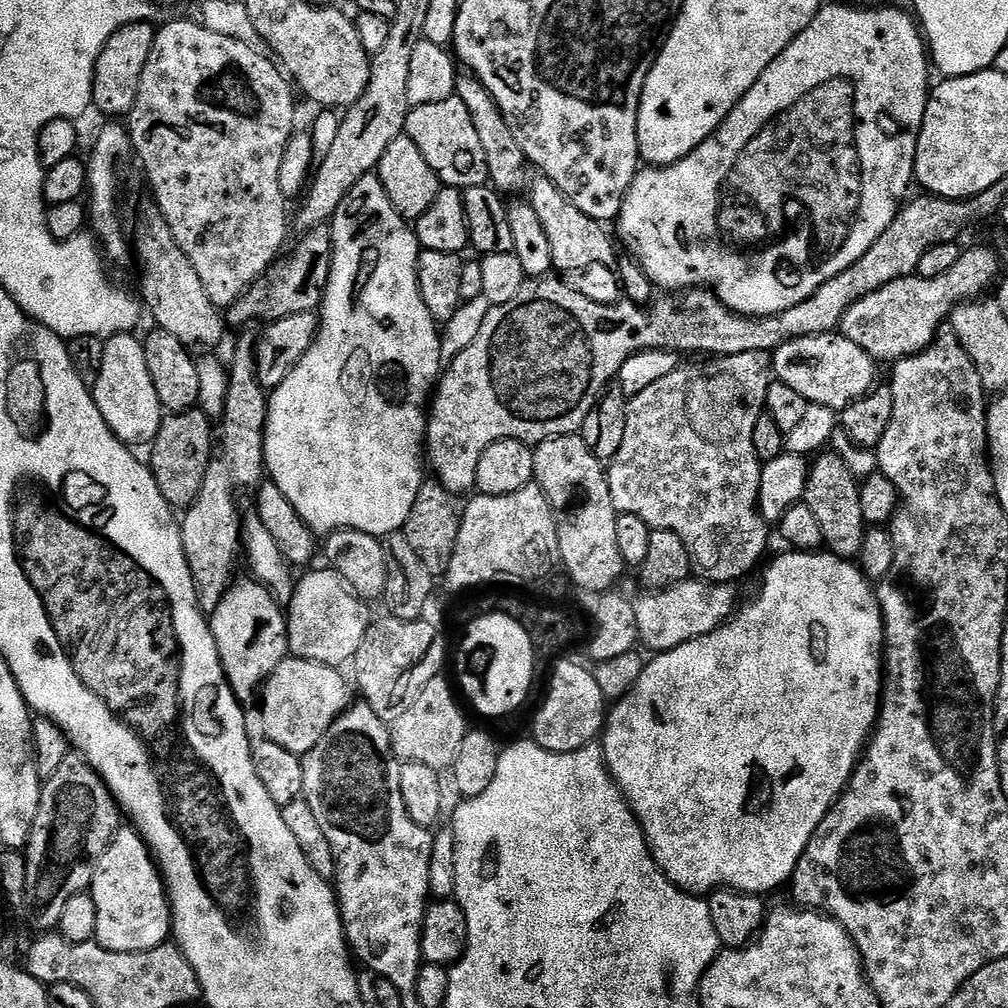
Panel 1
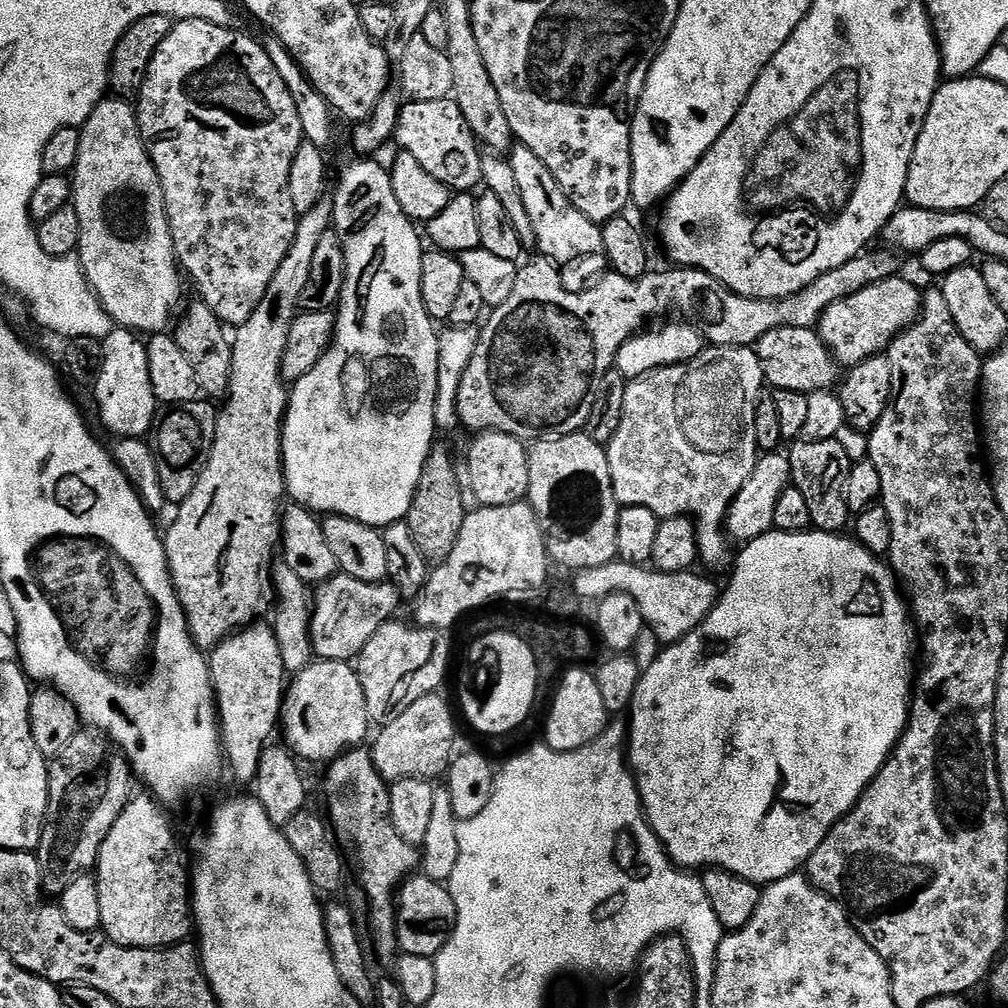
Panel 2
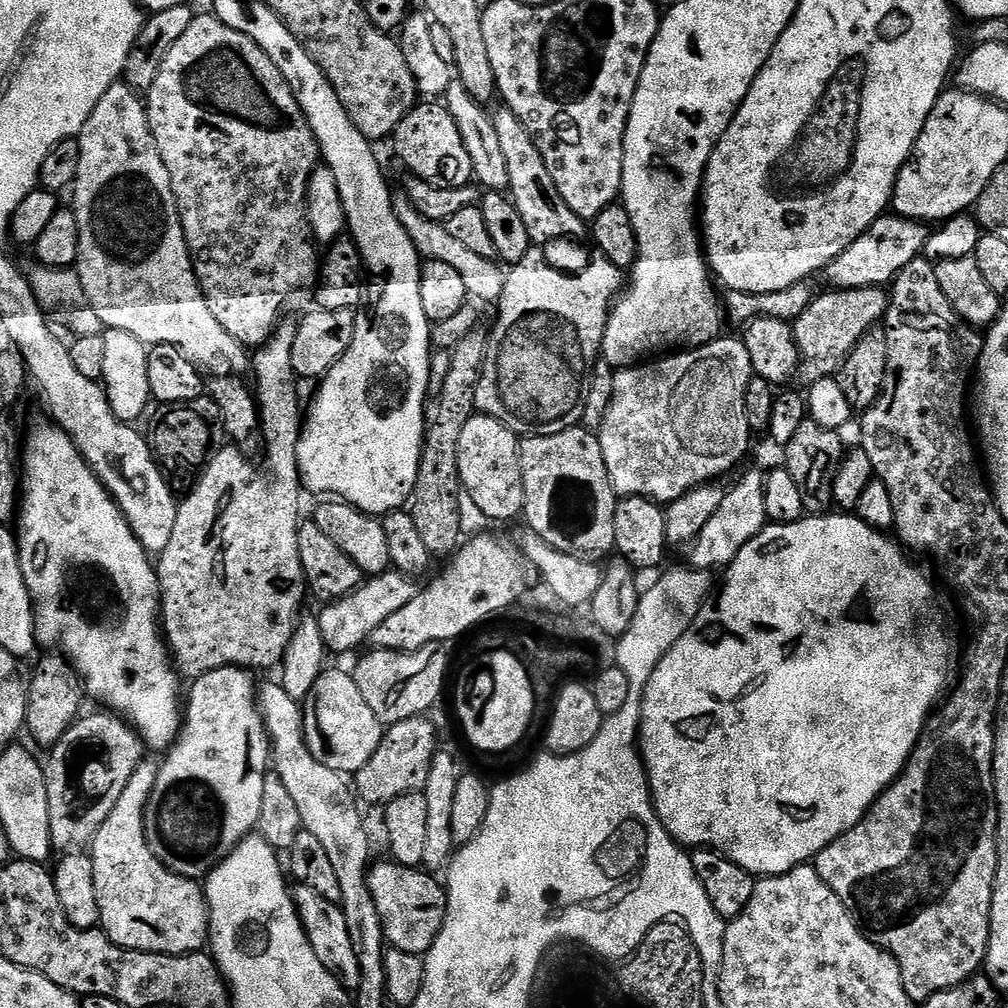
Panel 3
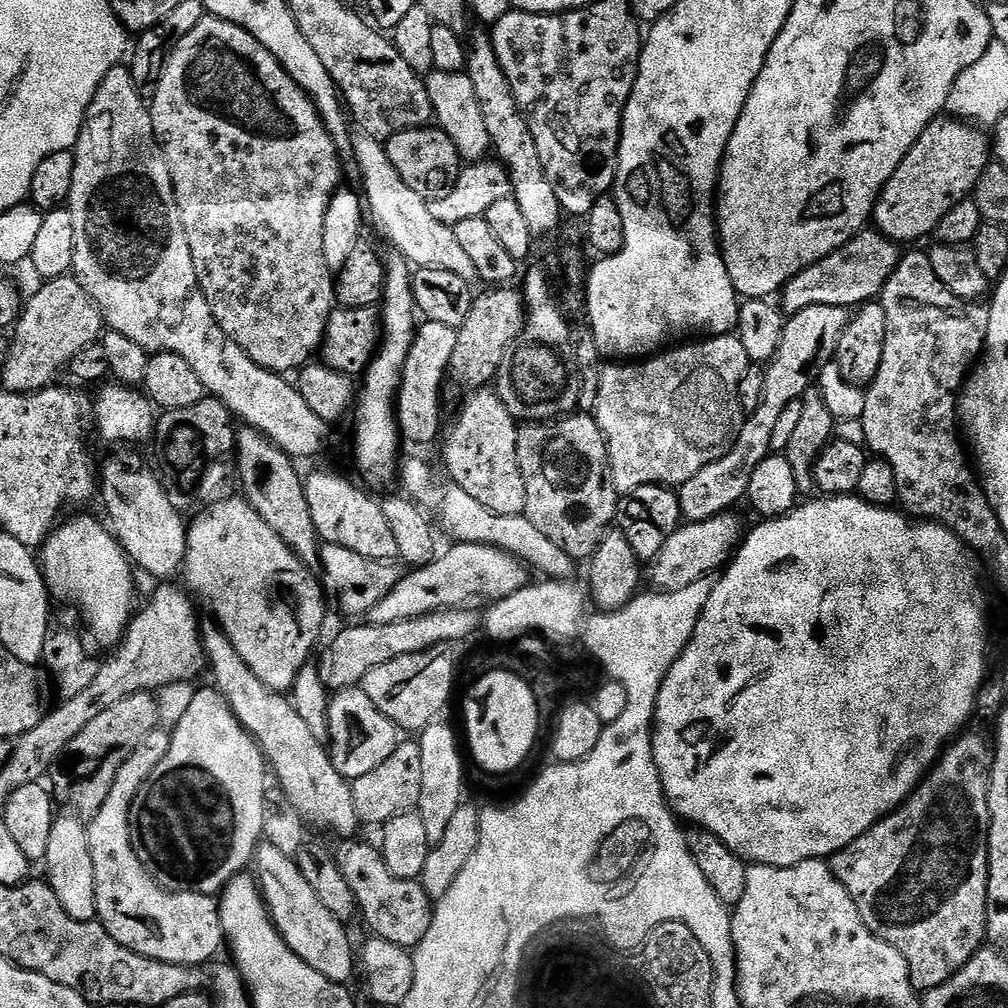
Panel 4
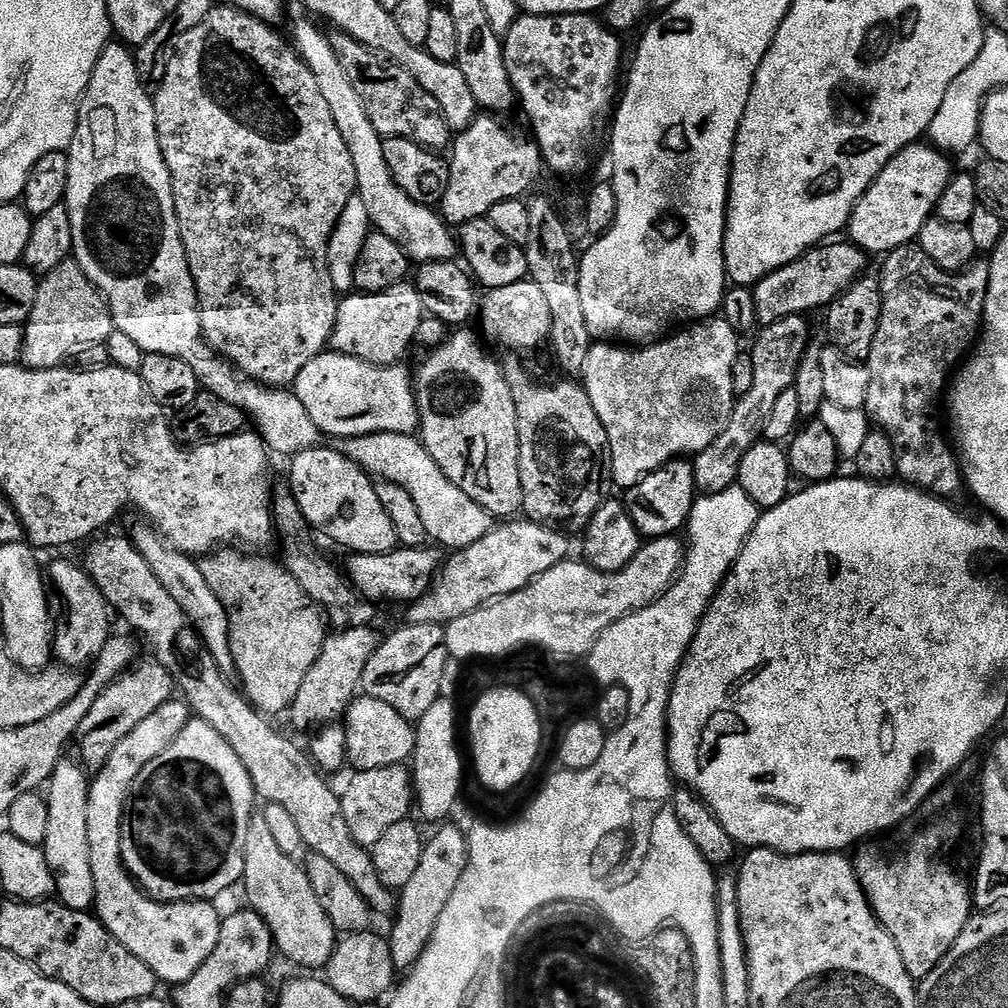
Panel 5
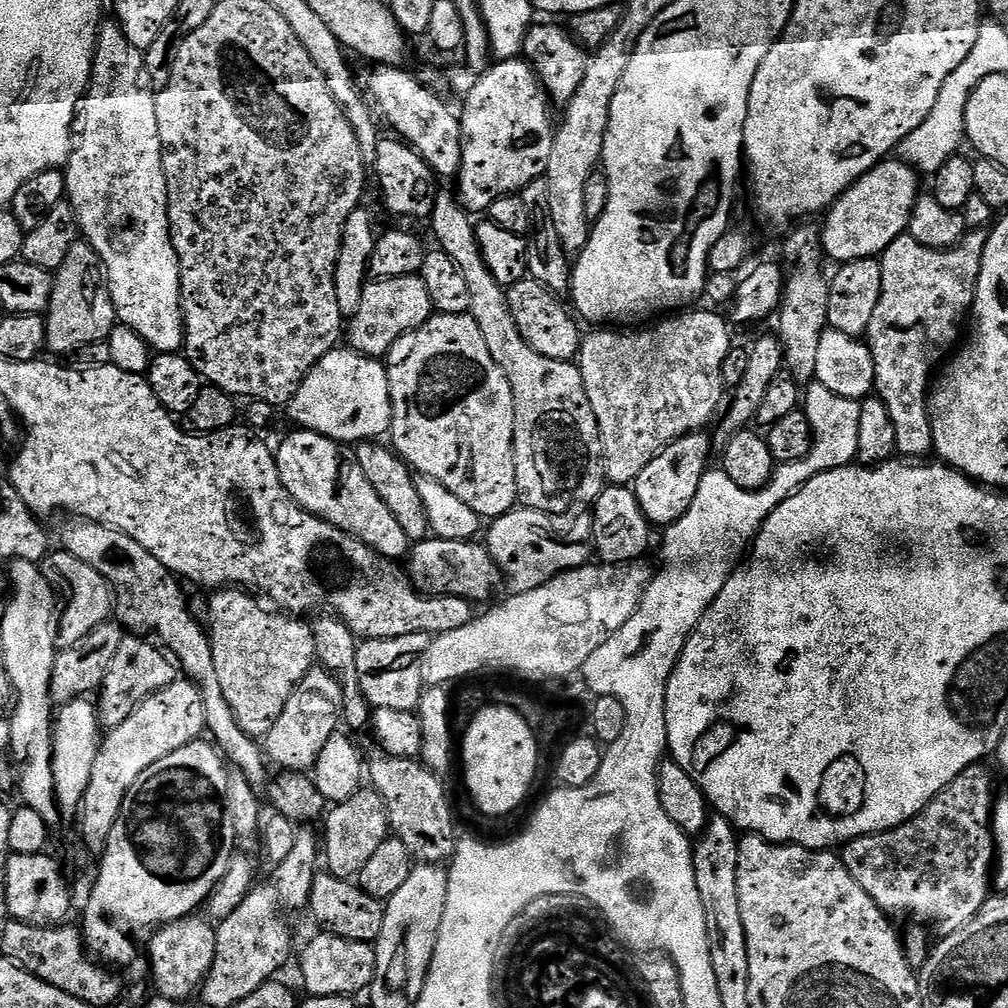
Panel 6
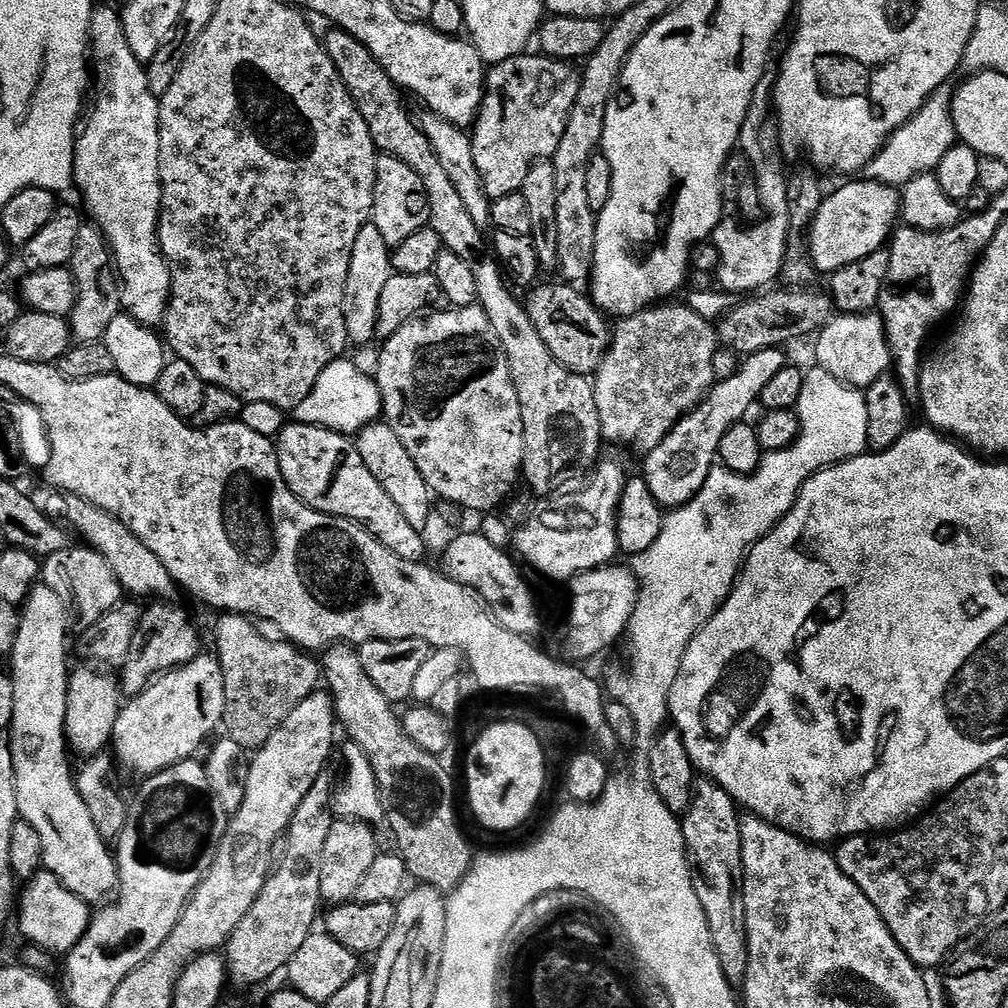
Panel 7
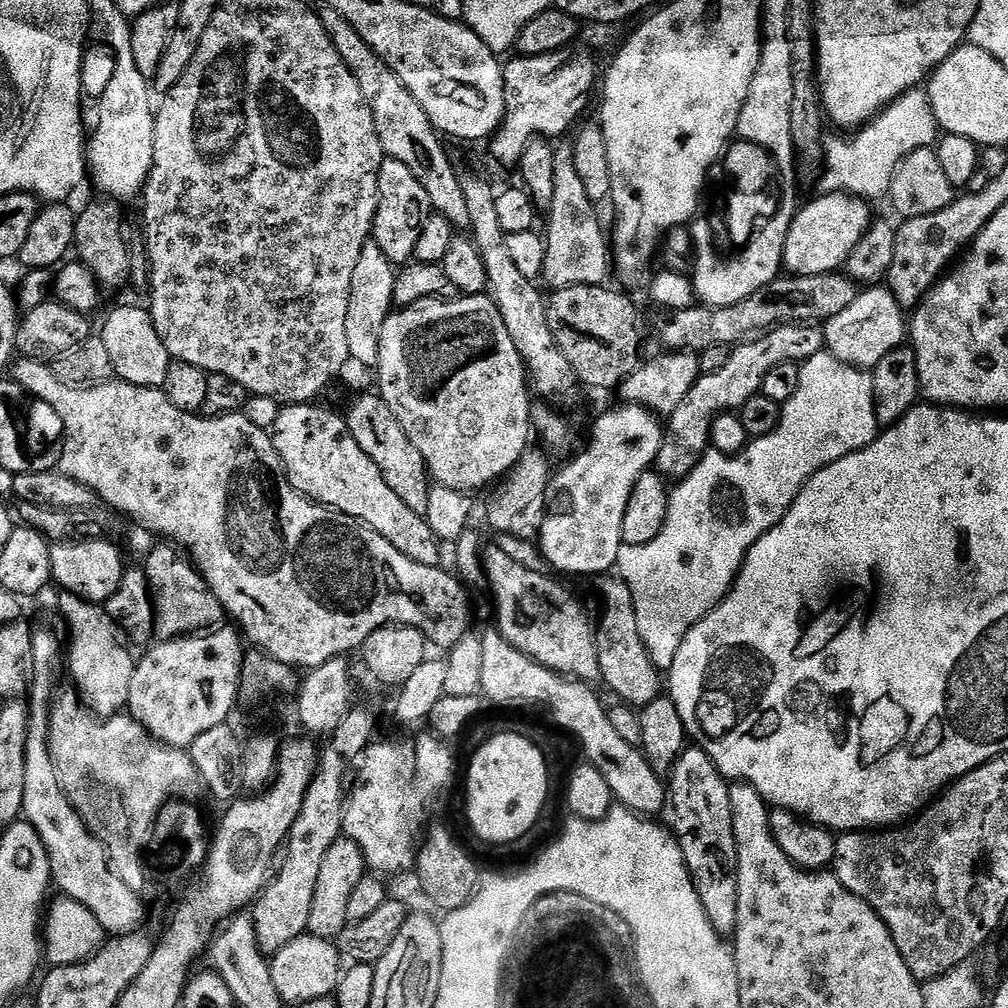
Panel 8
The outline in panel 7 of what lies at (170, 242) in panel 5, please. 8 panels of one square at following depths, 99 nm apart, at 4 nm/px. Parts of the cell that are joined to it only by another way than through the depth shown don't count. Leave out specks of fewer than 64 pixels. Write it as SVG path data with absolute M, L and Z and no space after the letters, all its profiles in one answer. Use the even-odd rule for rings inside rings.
M93 7L92 21L88 23L88 38L90 41L90 56L94 61L94 88L96 84L96 105L92 108L92 113L88 116L88 125L83 125L76 142L76 157L72 167L72 178L75 187L80 187L80 196L84 199L83 211L89 212L91 223L95 224L108 241L114 257L114 268L118 273L119 283L122 285L120 290L120 302L123 311L131 316L133 320L141 326L159 325L163 321L164 314L168 310L168 302L172 295L172 279L168 264L164 260L164 253L160 251L160 101L148 85L148 73L145 65L140 63L138 58L128 48L128 43L124 40L124 27L120 21L120 12L112 8Z

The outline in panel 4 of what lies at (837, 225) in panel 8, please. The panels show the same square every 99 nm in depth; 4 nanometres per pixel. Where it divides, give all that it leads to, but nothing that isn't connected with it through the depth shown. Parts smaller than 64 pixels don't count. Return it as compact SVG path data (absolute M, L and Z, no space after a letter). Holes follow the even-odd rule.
M959 118L944 119L932 121L898 170L894 170L876 201L875 227L891 240L905 242L931 237L938 222L942 222L958 202L973 195L978 178L982 178L990 163L990 140L980 133L983 131L979 127Z

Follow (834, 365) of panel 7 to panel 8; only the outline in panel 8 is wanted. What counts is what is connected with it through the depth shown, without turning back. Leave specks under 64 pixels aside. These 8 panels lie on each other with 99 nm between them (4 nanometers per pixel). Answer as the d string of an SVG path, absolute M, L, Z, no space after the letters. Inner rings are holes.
M868 286L842 310L842 314L834 314L823 325L824 342L827 351L842 362L854 368L872 369L882 362L890 350L901 347L906 340L906 312L894 298L891 288L887 286Z

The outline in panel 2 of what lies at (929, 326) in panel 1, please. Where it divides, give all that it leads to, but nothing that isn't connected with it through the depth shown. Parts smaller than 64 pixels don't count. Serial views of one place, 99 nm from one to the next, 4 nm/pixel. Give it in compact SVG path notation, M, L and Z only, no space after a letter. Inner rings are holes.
M897 274L882 282L874 282L874 286L866 286L866 290L858 290L858 294L850 294L850 298L842 298L842 302L834 302L821 314L818 331L822 342L832 351L837 365L850 369L855 364L866 362L866 358L887 353L892 341L920 317L921 289L916 289L910 281L903 280L902 277L903 275Z

